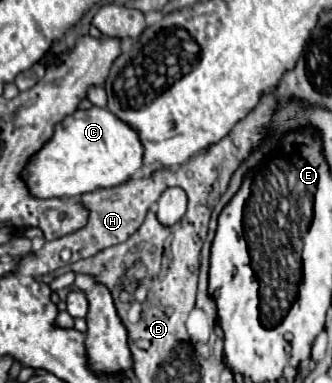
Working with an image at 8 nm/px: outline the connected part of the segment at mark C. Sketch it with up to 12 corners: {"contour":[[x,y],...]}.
{"contour":[[111,111],[67,115],[21,171],[37,199],[117,187],[141,169]]}

